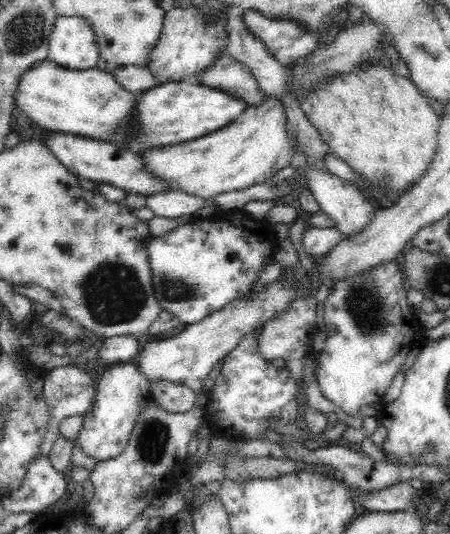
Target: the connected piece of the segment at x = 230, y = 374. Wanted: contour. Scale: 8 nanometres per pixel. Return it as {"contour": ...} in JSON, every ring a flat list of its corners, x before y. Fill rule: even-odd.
{"contour":[[263,326,241,338,241,342,223,359,221,372,207,392,203,402,203,422,210,430,210,437,217,432,222,438,237,438,240,442,247,442,263,439,261,437,272,430,275,421,285,421,301,427,295,379,291,378,285,366,275,367,258,351,258,338,262,328]]}

